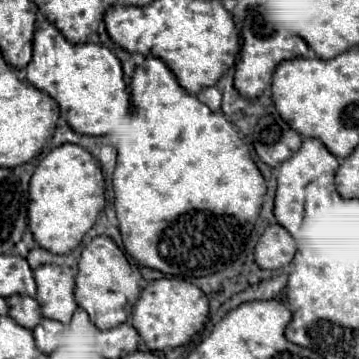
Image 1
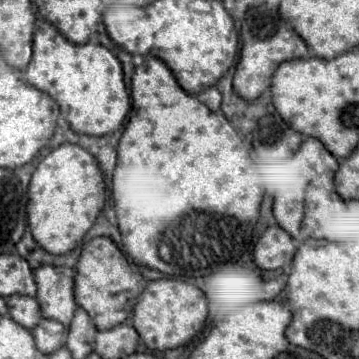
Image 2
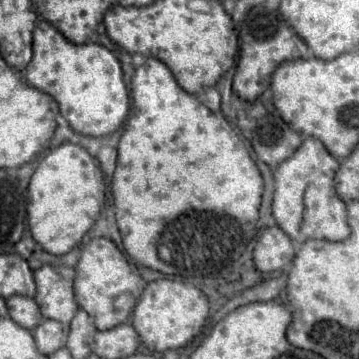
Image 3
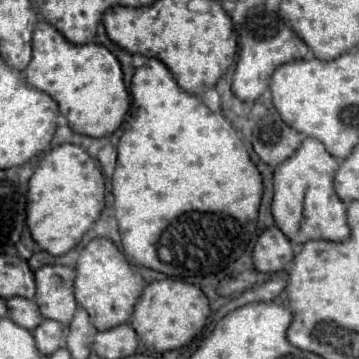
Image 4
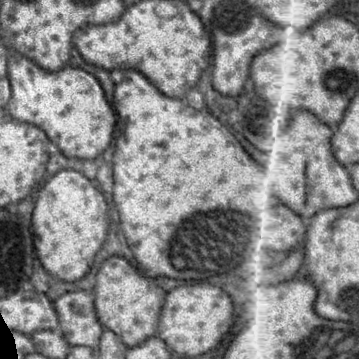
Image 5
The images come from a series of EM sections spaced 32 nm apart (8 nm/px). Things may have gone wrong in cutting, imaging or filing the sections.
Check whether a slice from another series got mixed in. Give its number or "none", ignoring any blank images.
none

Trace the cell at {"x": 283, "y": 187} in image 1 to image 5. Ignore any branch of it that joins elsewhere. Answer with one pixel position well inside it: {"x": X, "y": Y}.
{"x": 308, "y": 178}

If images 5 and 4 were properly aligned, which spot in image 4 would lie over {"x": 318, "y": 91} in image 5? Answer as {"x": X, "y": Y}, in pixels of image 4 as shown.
{"x": 331, "y": 123}

